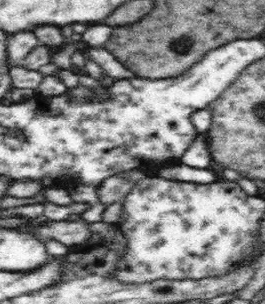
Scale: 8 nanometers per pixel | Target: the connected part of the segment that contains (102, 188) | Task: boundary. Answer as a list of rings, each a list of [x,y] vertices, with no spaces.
[[[125,170],[104,179],[98,185],[98,201],[108,205],[124,199],[146,175],[142,170]]]

